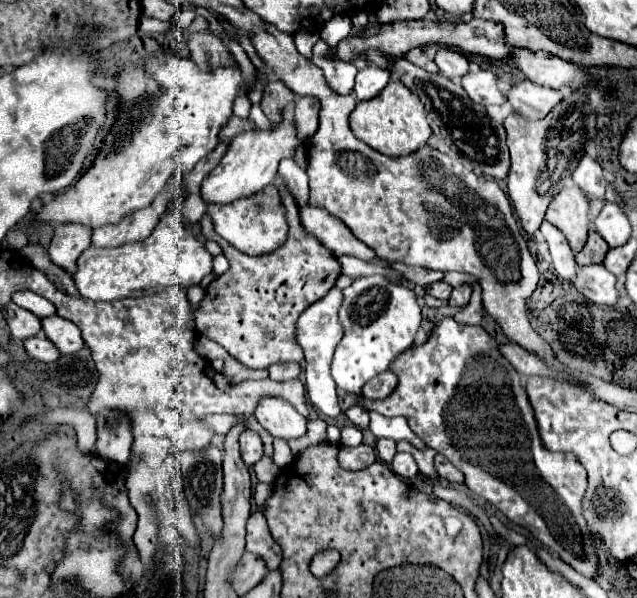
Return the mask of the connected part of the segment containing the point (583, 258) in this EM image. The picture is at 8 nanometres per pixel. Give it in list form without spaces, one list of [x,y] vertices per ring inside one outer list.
[[[589,232],[589,238],[587,238],[585,248],[575,256],[575,258],[577,258],[577,264],[579,264],[579,266],[601,264],[603,256],[607,254],[607,250],[609,250],[607,242],[605,242],[597,232]]]

